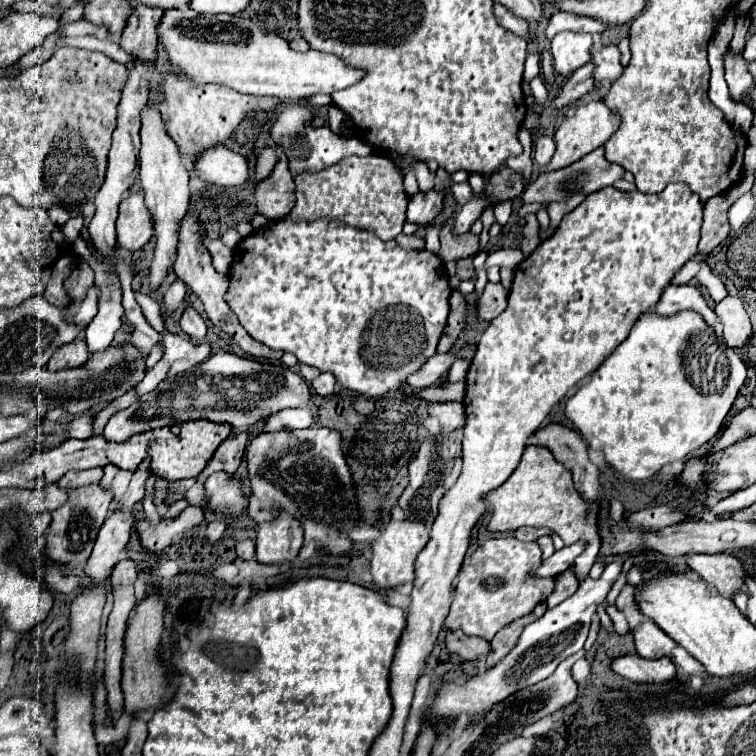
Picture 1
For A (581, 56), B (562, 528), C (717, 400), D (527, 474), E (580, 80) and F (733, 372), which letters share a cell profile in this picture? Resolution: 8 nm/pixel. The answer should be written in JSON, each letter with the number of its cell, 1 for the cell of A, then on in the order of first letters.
{"A":1,"B":2,"C":3,"D":2,"E":4,"F":3}

